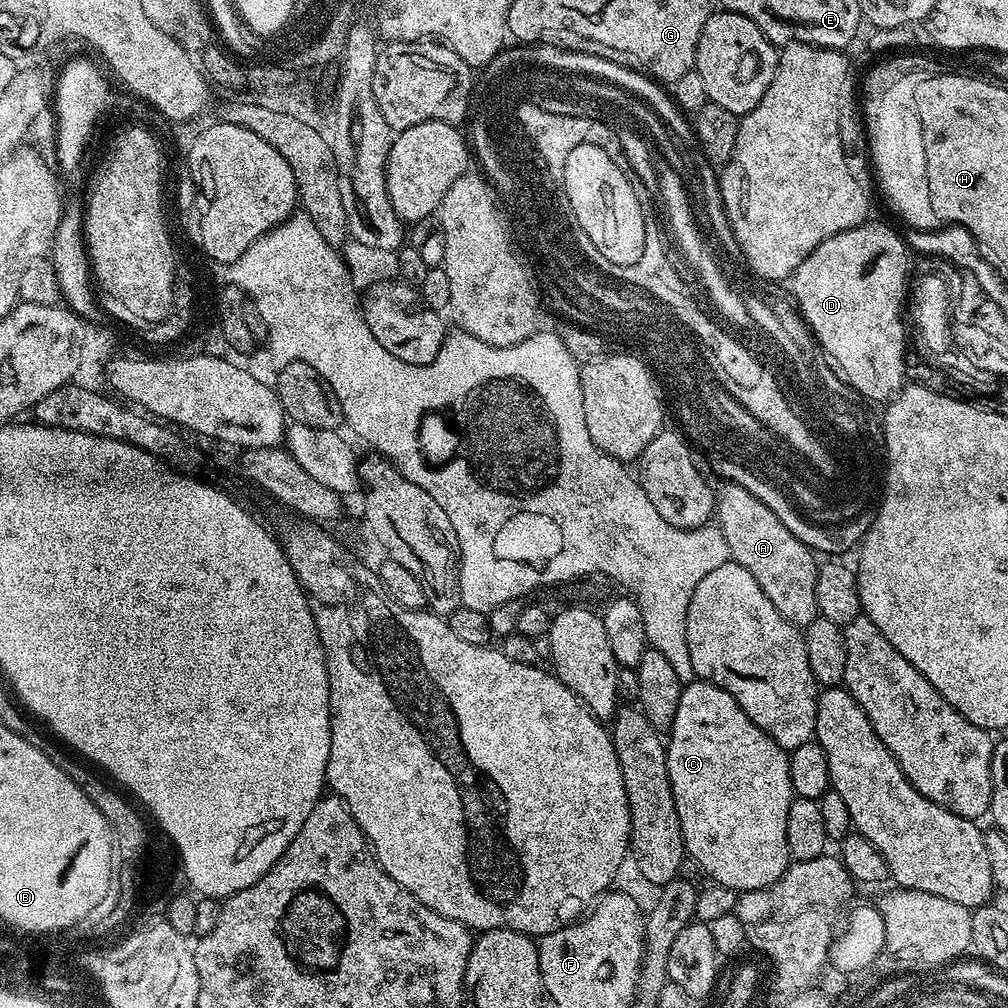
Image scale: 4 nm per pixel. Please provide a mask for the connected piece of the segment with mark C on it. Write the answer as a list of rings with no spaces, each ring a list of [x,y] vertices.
[[[693,679],[680,689],[678,714],[666,736],[668,773],[682,826],[684,850],[690,858],[698,858],[701,873],[714,884],[721,884],[737,894],[762,890],[782,878],[790,857],[786,846],[786,814],[794,798],[790,782],[789,753],[770,738],[734,702],[726,690]]]

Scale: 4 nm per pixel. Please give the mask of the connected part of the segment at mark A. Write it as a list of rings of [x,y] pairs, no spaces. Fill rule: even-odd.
[[[730,482],[721,492],[719,489],[714,516],[726,538],[729,557],[735,564],[742,566],[742,570],[750,570],[754,582],[758,582],[758,586],[762,586],[762,594],[766,594],[766,598],[770,598],[770,602],[774,602],[774,610],[778,610],[778,614],[782,614],[782,618],[786,618],[801,630],[807,628],[810,622],[814,622],[818,615],[818,598],[814,594],[818,560],[813,550],[800,542],[779,521],[778,514],[774,510],[770,510],[770,507],[764,505],[736,482]]]

